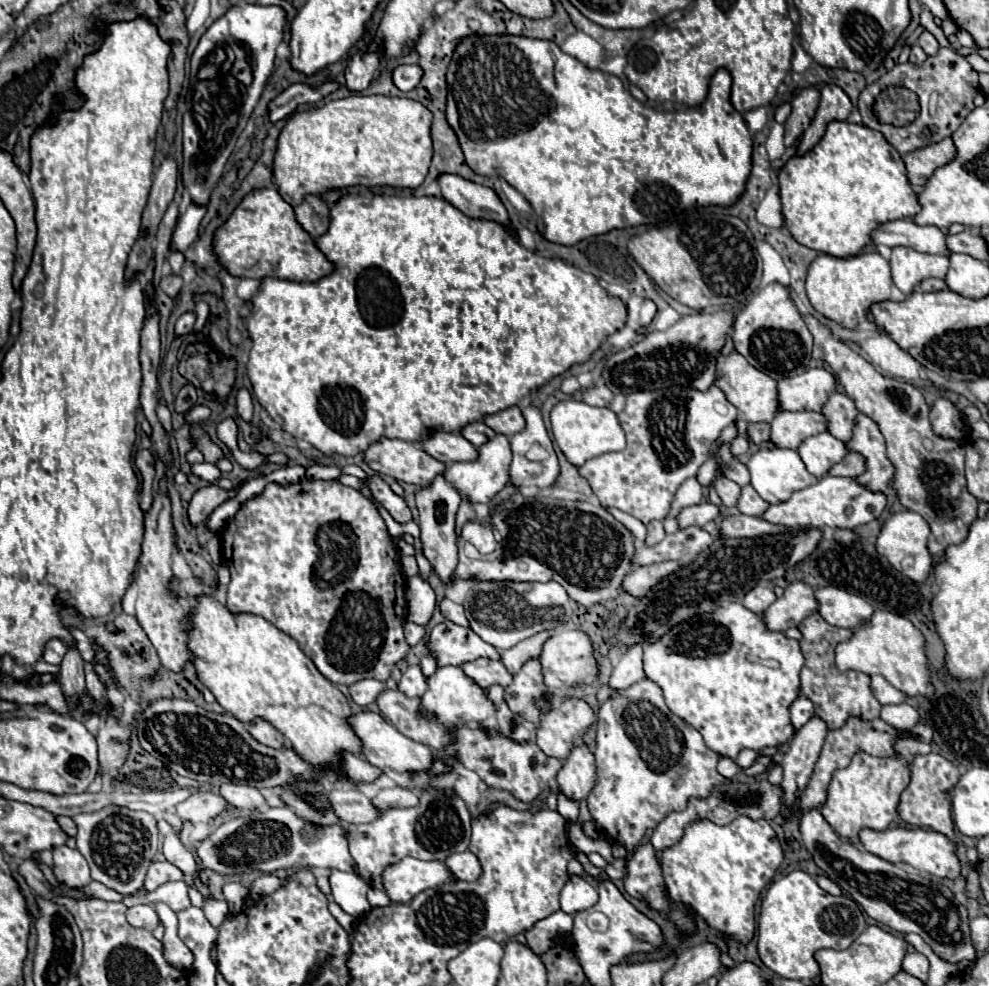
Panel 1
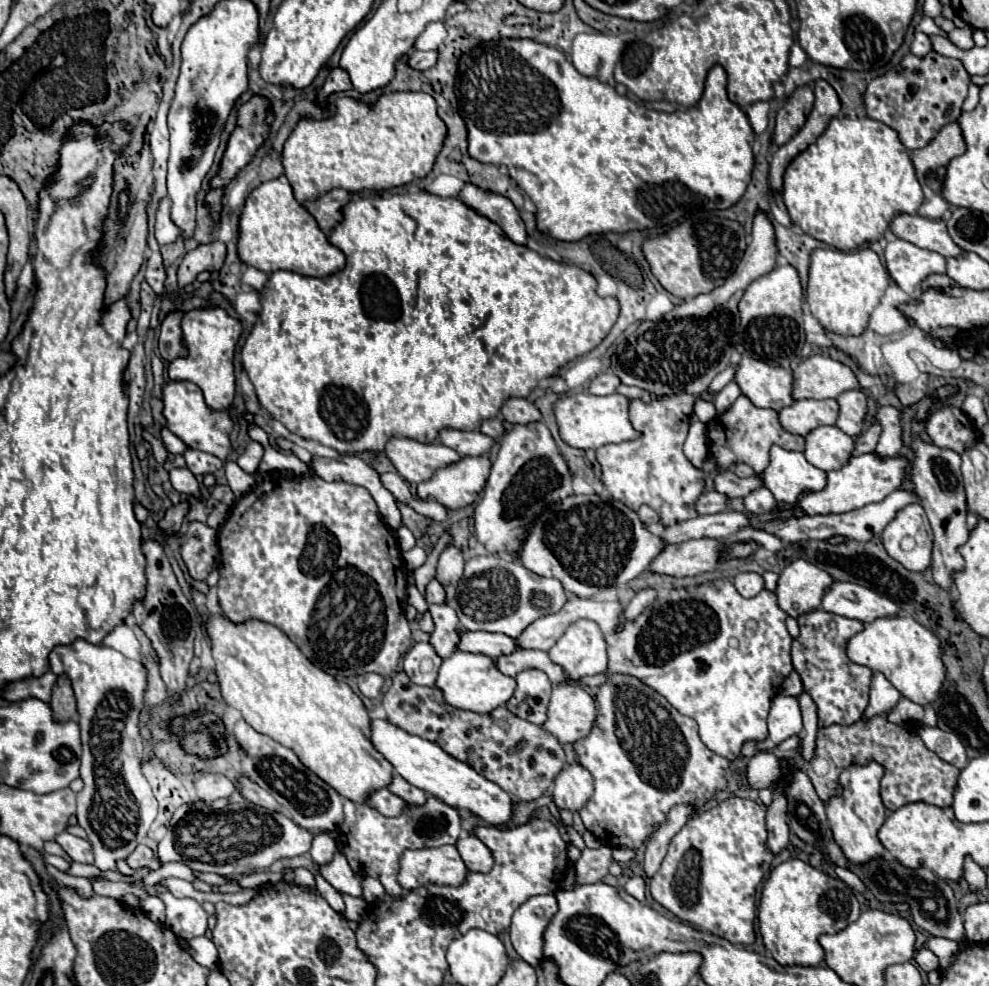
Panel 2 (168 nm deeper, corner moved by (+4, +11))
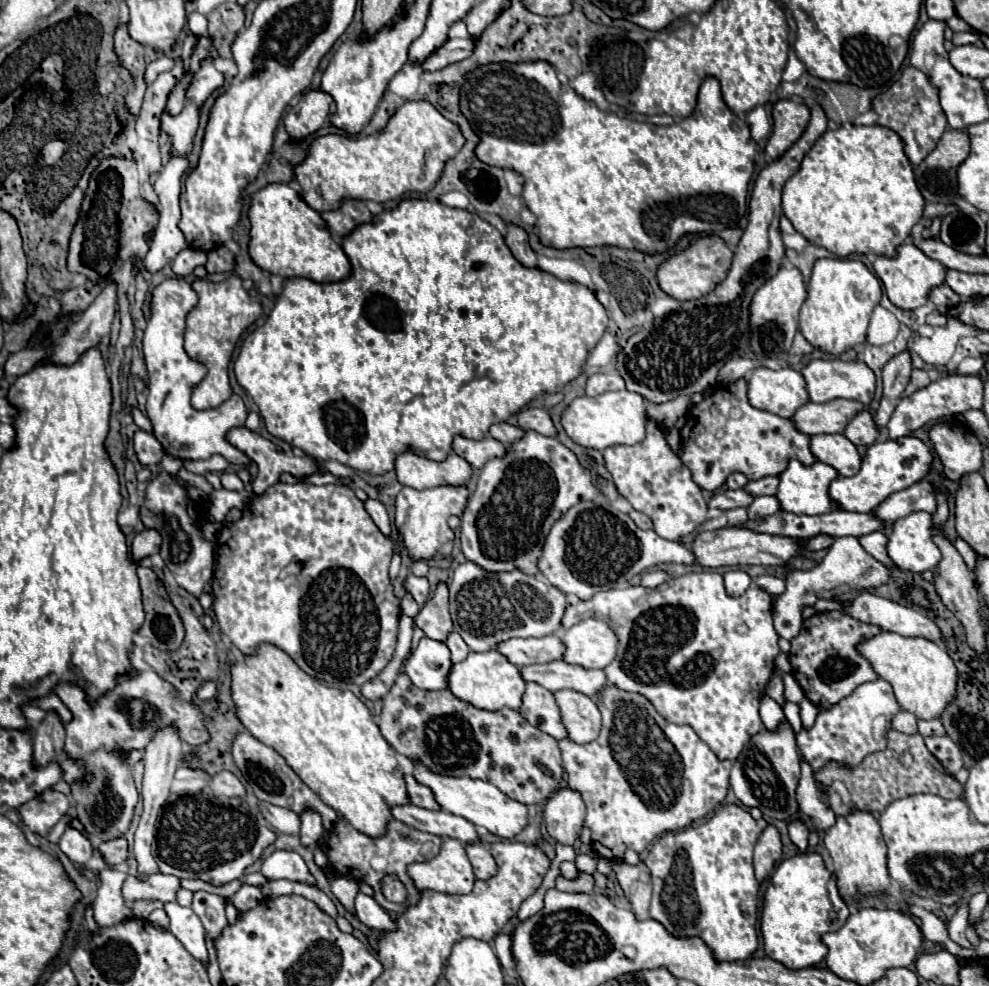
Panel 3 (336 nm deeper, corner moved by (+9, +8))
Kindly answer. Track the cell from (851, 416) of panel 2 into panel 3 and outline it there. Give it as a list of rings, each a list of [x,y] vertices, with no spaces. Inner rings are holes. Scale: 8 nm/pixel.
[[[860,410],[846,426],[844,430],[844,436],[856,444],[856,446],[870,446],[878,440],[878,430],[872,422],[872,414],[868,410]]]

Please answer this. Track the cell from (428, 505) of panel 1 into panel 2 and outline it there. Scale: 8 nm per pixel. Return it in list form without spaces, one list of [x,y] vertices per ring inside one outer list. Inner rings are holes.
[[[447,547],[441,557],[439,557],[439,563],[437,563],[437,581],[443,583],[445,587],[445,603],[451,603],[453,597],[455,597],[455,589],[457,589],[457,583],[463,575],[463,555],[457,547]]]

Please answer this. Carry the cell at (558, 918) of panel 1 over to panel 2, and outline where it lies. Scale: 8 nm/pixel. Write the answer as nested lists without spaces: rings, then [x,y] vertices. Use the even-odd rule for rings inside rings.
[[[535,895],[533,899],[525,901],[513,915],[509,927],[511,943],[517,955],[531,967],[541,963],[543,931],[555,913],[557,901],[553,895]]]

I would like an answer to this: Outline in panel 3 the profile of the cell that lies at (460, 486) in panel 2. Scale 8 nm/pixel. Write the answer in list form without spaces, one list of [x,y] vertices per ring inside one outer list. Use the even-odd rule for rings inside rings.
[[[436,486],[426,490],[414,490],[414,488],[402,488],[402,492],[396,498],[396,528],[400,534],[400,542],[406,546],[408,554],[412,558],[442,558],[452,552],[454,532],[448,526],[448,518],[452,514],[460,516],[468,500],[468,488],[466,486]]]

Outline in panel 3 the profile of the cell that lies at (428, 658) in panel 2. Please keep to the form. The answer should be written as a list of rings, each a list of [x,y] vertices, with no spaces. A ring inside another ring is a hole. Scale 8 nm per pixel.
[[[424,636],[404,662],[404,672],[410,682],[422,690],[442,690],[446,688],[444,678],[450,666],[450,650],[446,644]]]

